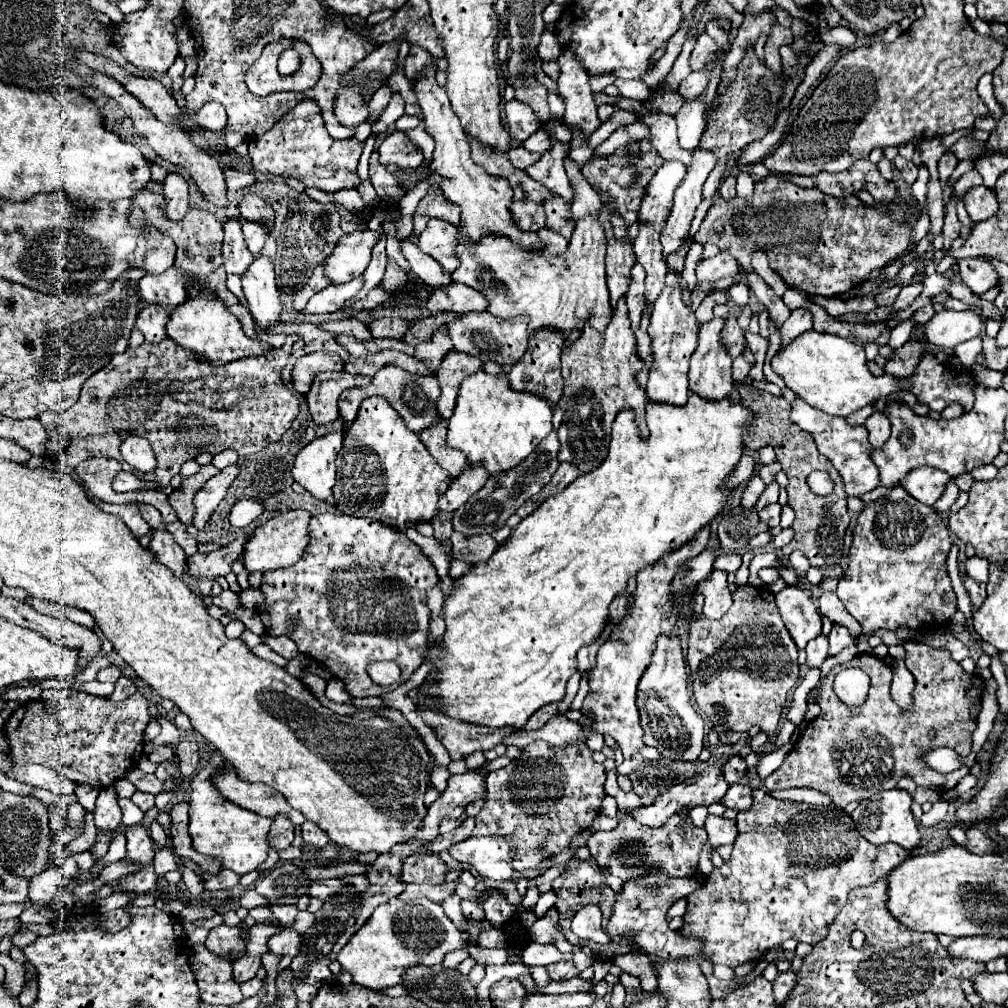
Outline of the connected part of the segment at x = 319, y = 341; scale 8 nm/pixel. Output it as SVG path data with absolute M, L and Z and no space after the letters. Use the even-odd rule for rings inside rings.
M282 322L276 326L271 327L268 331L271 334L285 334L285 335L300 335L302 339L304 339L304 347L303 350L306 353L311 353L315 351L326 351L326 352L335 352L339 356L344 356L345 361L350 359L350 354L344 348L340 347L336 344L336 337L332 335L332 333L328 333L328 331L324 331L324 329L320 329L318 325L310 325L310 323L288 323Z

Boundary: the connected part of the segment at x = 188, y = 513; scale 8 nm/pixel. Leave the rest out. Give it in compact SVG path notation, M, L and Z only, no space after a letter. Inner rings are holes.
M202 465L196 475L182 479L182 485L168 495L168 503L176 511L176 515L182 523L186 523L186 525L192 523L192 517L194 517L192 497L202 487L202 483L208 481L208 477L212 477L216 473L218 473L218 469L214 465Z

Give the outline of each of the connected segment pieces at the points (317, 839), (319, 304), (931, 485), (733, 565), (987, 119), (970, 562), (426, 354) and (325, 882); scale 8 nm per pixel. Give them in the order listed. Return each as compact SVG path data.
M304 823L302 825L302 837L306 843L314 845L314 847L322 847L328 843L328 837L320 831L320 827L316 827L316 823Z
M352 279L352 283L330 283L328 287L324 287L322 291L318 291L316 295L312 295L312 299L308 301L304 313L330 313L340 309L342 303L346 303L348 299L352 299L364 285L364 279Z
M918 467L904 477L900 485L920 503L934 505L942 497L950 479L950 475L944 475L944 471L936 471L934 467Z
M736 553L720 555L720 557L714 561L714 569L722 569L722 571L726 571L726 573L738 571L738 567L740 567L740 555L736 555Z
M986 113L974 121L974 127L982 129L982 131L992 131L996 125L998 125L998 119L994 119L992 113Z
M970 557L970 559L964 561L964 575L970 577L970 579L986 583L988 581L988 567L990 567L990 563L986 559Z
M440 325L440 327L432 333L432 339L416 345L414 357L420 359L430 371L438 371L440 361L444 359L444 355L446 355L450 349L452 349L452 343L450 343L450 339L448 339L448 331L446 331L444 325Z
M320 879L320 881L312 881L308 895L310 897L318 897L320 901L330 899L332 895L336 895L336 891L340 889L350 889L352 885L348 885L344 879Z

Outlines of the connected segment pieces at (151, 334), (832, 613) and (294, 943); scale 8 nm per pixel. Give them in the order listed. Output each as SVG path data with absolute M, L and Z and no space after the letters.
M146 305L138 313L136 327L142 331L146 341L160 343L162 339L166 339L166 323L168 323L168 319L170 319L170 315L168 315L168 311L164 307Z
M824 591L818 599L818 607L820 607L820 613L826 615L833 624L840 624L848 628L850 633L854 637L858 637L862 631L860 624L844 611L844 605L840 603L836 591Z
M282 929L278 935L274 935L270 939L268 949L274 951L274 953L280 953L280 955L296 957L300 953L302 939L304 939L304 935L300 935L298 931L294 931L294 929Z

